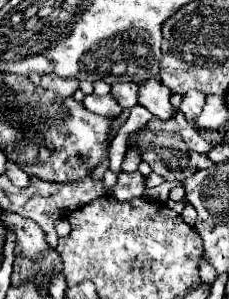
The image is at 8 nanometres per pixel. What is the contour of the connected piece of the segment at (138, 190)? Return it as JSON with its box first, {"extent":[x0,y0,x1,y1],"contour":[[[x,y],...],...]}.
{"extent":[112,170,146,200],"contour":[[[136,170],[136,172],[122,172],[118,176],[118,184],[112,190],[112,196],[116,200],[132,200],[132,198],[140,198],[144,194],[146,186],[144,186],[144,176]]]}

